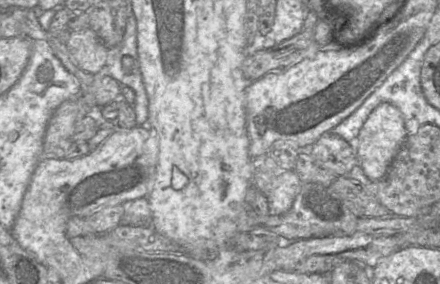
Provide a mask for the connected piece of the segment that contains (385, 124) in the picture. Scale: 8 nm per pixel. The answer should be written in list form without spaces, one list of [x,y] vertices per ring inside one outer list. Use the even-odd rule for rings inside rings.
[[[388,102],[380,103],[367,117],[357,136],[357,158],[365,175],[383,180],[396,153],[407,137],[404,118],[399,109]]]

